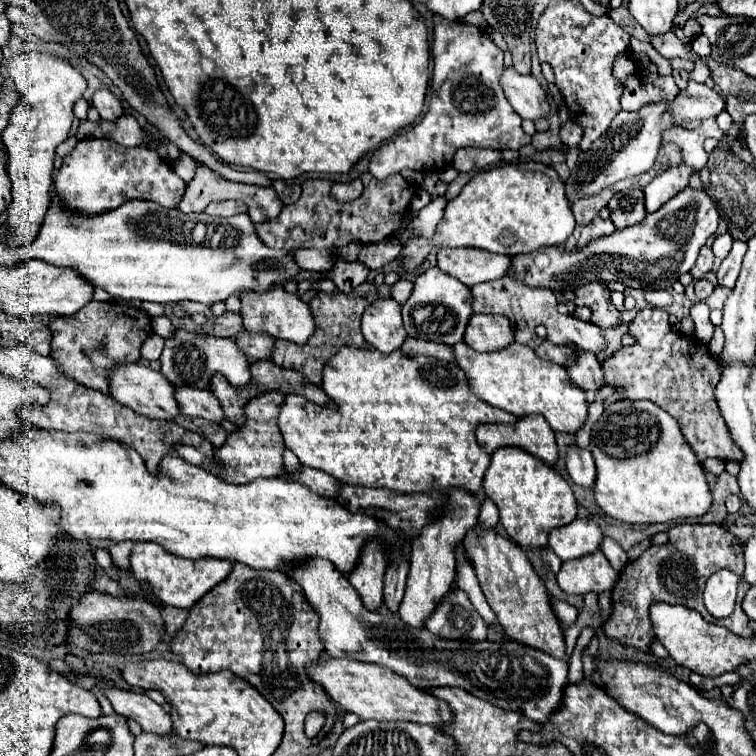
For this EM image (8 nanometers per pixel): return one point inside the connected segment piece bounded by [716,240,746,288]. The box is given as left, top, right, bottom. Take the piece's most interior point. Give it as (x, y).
(730, 268)

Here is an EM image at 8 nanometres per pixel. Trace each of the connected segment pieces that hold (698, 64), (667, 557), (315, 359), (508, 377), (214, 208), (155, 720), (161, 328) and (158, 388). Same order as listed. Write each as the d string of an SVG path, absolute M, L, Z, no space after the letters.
M698 58L698 60L694 62L694 70L692 70L692 74L690 74L690 80L704 82L708 76L710 76L710 70L708 70L708 64L706 64L706 60Z
M676 524L668 530L668 542L664 546L650 546L638 560L630 562L622 572L620 580L612 590L612 614L602 624L604 634L610 640L620 642L622 646L632 646L640 652L650 652L652 638L642 638L642 624L648 622L648 608L654 602L668 602L668 604L682 604L688 608L696 608L706 622L718 624L728 628L732 634L750 638L752 630L748 628L748 616L742 610L742 600L746 590L750 588L744 580L738 584L738 600L736 610L728 618L714 618L704 610L702 592L706 580L718 568L732 568L732 572L744 572L744 558L736 556L730 548L734 536L728 528L718 524Z
M364 282L360 284L354 292L344 294L344 292L318 292L312 302L310 302L310 310L316 316L316 332L314 336L308 340L308 344L298 346L292 342L282 342L276 340L274 342L274 364L282 366L286 370L296 370L302 372L312 384L322 386L322 370L326 366L326 362L336 354L338 348L342 346L354 346L354 348L370 348L368 342L364 340L362 332L360 332L360 318L364 314L364 310L378 300L378 292L376 286L372 282Z
M468 344L452 346L458 366L466 372L470 388L490 406L502 408L518 418L542 414L554 432L576 434L588 418L588 402L582 388L574 386L566 370L554 362L540 360L526 344L510 344L498 352L476 352Z
M224 200L224 202L212 202L204 212L212 216L236 216L240 212L246 212L248 206L238 200Z
M100 686L100 690L110 698L114 710L118 714L124 714L130 720L136 720L144 732L152 732L156 736L170 736L172 730L172 718L160 704L150 700L146 694L138 696L130 690L120 688L106 688Z
M166 316L152 318L152 330L154 330L158 336L162 336L164 340L172 338L172 334L176 332L176 330L174 330L174 326L170 326L170 320L168 320Z
M124 364L124 366L116 366L112 370L112 382L110 382L110 392L112 398L118 400L120 404L132 408L136 414L142 414L146 418L154 418L154 420L174 420L176 416L180 416L180 408L176 402L176 388L156 370L152 370L150 366L144 364Z

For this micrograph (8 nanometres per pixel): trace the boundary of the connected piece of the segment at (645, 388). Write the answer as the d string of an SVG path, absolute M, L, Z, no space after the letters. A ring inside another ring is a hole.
M660 308L640 310L628 332L636 338L636 344L618 350L602 364L606 384L616 386L616 396L630 400L652 400L656 406L674 416L686 442L700 458L700 462L704 462L706 458L740 462L744 458L742 450L732 442L726 422L720 416L720 410L714 400L714 388L722 372L714 356L694 338L678 336L668 324L666 310ZM698 348L700 362L696 364Z

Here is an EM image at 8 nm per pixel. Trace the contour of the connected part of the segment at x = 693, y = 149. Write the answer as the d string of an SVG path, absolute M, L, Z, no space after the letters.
M714 118L704 120L704 124L700 124L694 130L686 130L682 126L672 126L662 132L662 142L676 144L682 152L682 160L699 172L708 161L708 154L704 152L702 144L706 138L712 138L712 136L722 136L722 130L718 128Z

